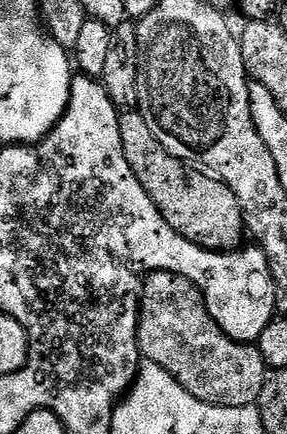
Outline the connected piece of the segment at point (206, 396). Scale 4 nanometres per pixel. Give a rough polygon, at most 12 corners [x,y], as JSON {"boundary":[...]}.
{"boundary":[[178,273],[145,278],[137,338],[203,403],[256,406],[267,366]]}

